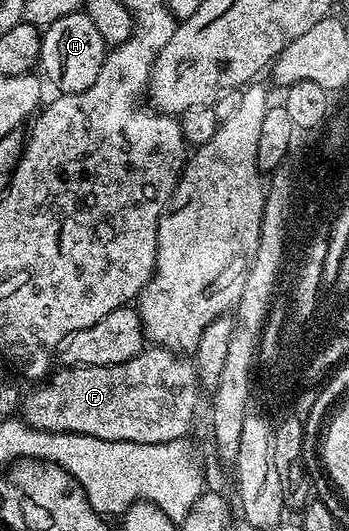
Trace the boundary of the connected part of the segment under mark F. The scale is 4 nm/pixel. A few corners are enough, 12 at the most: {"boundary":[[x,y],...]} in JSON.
{"boundary":[[161,347],[62,367],[21,398],[33,429],[169,445],[204,394]]}

